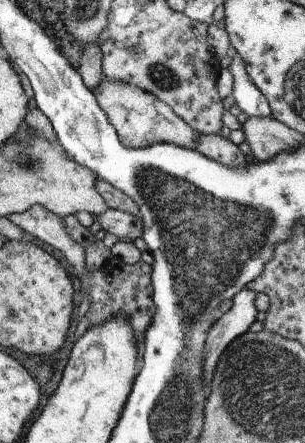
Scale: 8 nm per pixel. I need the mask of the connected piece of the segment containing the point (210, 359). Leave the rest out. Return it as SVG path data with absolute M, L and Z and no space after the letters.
M243 289L233 297L233 305L221 319L217 319L205 339L203 347L203 383L211 381L219 357L231 341L249 332L249 327L257 319L255 299L257 292Z

